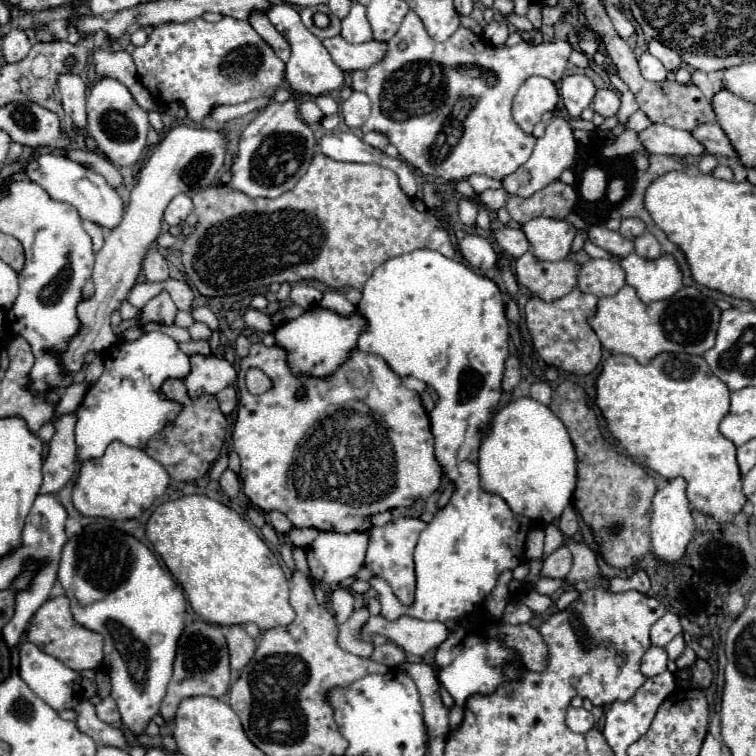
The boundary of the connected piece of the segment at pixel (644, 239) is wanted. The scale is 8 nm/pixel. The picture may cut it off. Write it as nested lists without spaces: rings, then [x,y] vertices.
[[[643,233],[643,235],[635,237],[635,253],[641,257],[647,257],[647,259],[655,259],[661,255],[661,245],[651,233]]]

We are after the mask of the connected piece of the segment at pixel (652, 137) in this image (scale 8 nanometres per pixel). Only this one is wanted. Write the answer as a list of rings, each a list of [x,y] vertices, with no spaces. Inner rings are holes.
[[[651,125],[639,133],[639,139],[651,155],[663,153],[673,157],[687,157],[705,153],[705,147],[689,131],[675,129],[669,125]]]

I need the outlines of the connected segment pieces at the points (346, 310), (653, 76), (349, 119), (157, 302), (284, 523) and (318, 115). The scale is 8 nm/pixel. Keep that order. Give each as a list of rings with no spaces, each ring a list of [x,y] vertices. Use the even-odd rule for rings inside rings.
[[[327,291],[319,303],[321,307],[327,307],[331,311],[339,311],[341,315],[351,315],[355,311],[355,305],[349,303],[341,293],[337,291]]]
[[[643,53],[639,59],[639,67],[641,67],[641,75],[647,81],[663,81],[667,75],[667,69],[663,67],[663,63],[659,63],[659,59],[655,59],[651,53]]]
[[[353,91],[347,101],[341,105],[341,115],[347,127],[361,127],[371,115],[371,101],[365,93]]]
[[[159,293],[155,299],[151,299],[139,315],[139,325],[147,325],[147,323],[161,323],[161,325],[173,325],[175,321],[175,313],[177,307],[171,301],[171,297],[167,293]]]
[[[271,511],[269,513],[269,523],[271,523],[271,527],[277,531],[277,533],[287,533],[293,525],[291,525],[291,521],[283,515],[283,513],[279,513],[279,511]]]
[[[307,99],[307,103],[305,103],[305,101],[301,103],[301,117],[303,117],[303,121],[307,121],[307,123],[311,125],[311,123],[319,123],[319,121],[323,119],[323,113],[321,113],[321,109],[317,107],[315,101]]]

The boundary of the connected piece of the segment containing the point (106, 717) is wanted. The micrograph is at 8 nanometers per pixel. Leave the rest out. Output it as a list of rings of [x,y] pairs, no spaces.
[[[105,697],[99,705],[97,705],[97,715],[99,719],[103,719],[105,723],[111,723],[115,727],[121,727],[121,719],[119,719],[119,711],[115,707],[115,701],[111,697]]]

